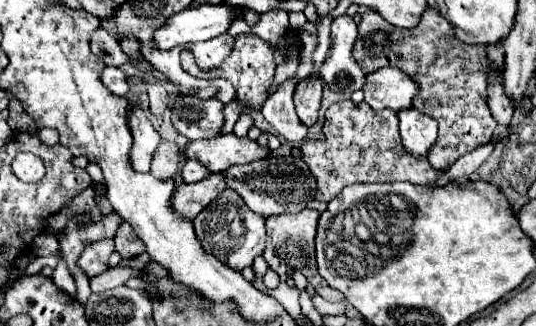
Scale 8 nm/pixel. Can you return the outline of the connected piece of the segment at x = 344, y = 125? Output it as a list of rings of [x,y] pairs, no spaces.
[[[341,101],[333,103],[327,113],[325,113],[325,125],[323,125],[323,141],[307,141],[303,149],[303,161],[309,165],[309,171],[315,175],[319,189],[315,199],[329,203],[345,185],[351,183],[395,183],[395,181],[407,181],[407,183],[417,183],[417,185],[431,185],[443,171],[437,171],[429,165],[427,159],[419,159],[409,155],[401,141],[399,141],[399,119],[397,113],[391,109],[375,111],[367,103],[351,103],[351,101]]]

